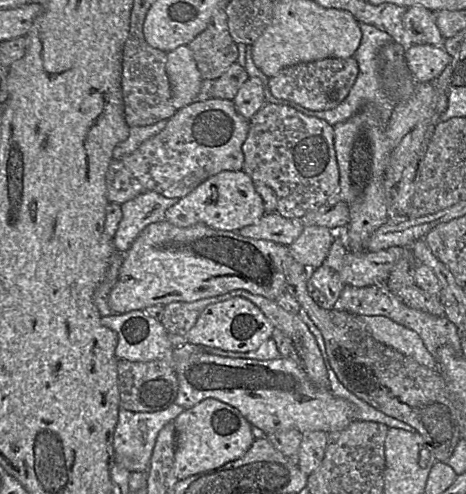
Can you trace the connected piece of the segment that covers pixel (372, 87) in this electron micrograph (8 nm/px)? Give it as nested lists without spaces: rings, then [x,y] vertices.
[[[360,23],[360,29],[362,33],[361,41],[356,52],[353,55],[353,57],[357,60],[359,72],[348,96],[337,107],[329,110],[320,111],[306,109],[300,106],[299,104],[296,104],[295,102],[274,97],[267,89],[267,86],[265,86],[264,96],[266,103],[280,104],[294,108],[297,111],[302,112],[303,114],[322,119],[332,126],[348,120],[360,110],[364,109],[365,111],[376,114],[378,120],[384,125],[387,125],[392,110],[397,103],[394,102],[394,100],[389,96],[389,94],[385,90],[385,65],[382,62],[381,49],[385,45],[390,44],[393,39],[386,32],[381,31],[370,24]]]

